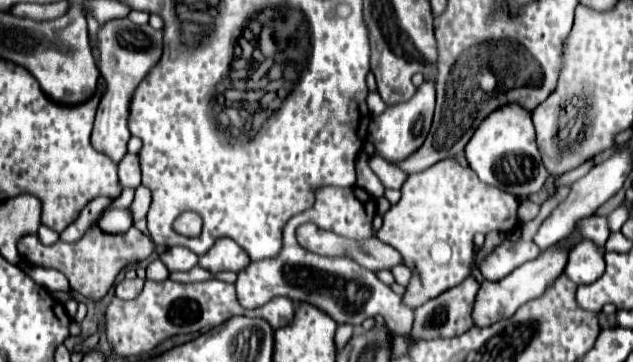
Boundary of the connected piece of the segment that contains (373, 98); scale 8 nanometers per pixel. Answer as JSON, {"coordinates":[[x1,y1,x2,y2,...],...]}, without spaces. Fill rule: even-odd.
{"coordinates":[[377,91,370,92,366,101,373,116,380,115,387,107]]}

